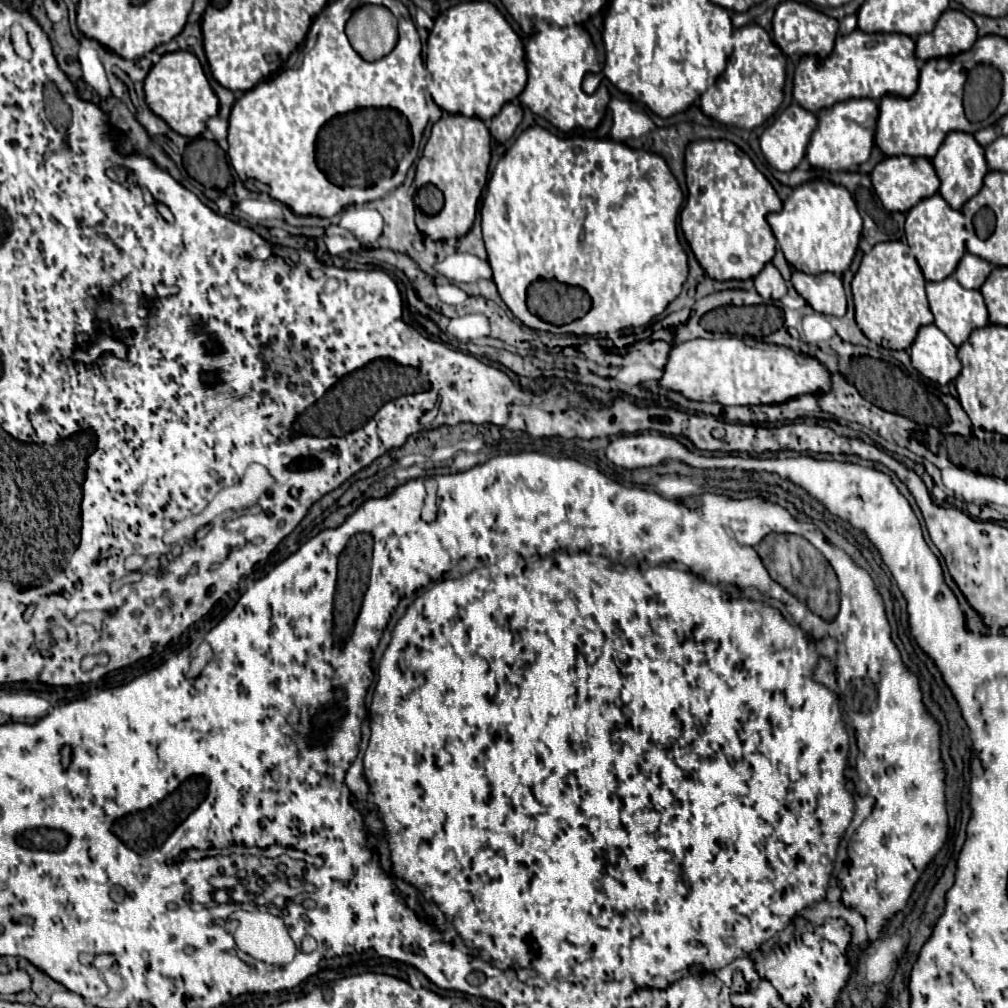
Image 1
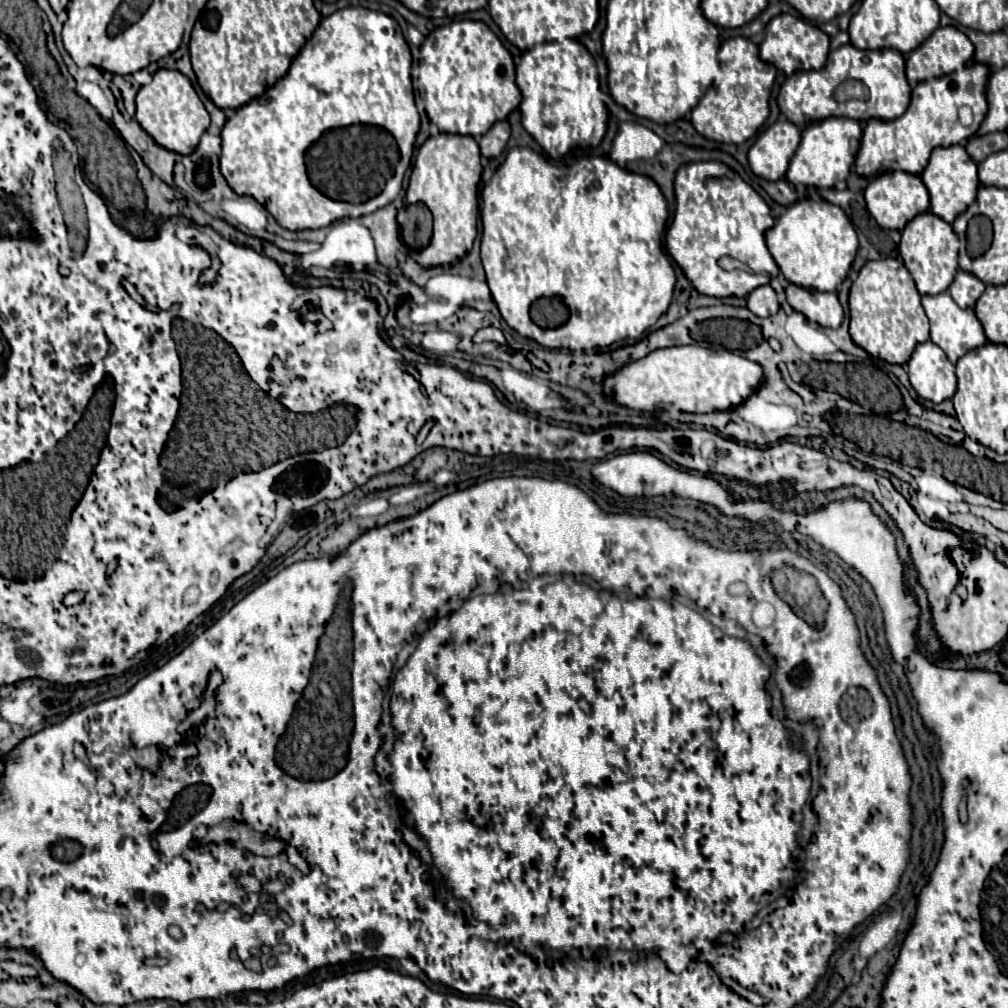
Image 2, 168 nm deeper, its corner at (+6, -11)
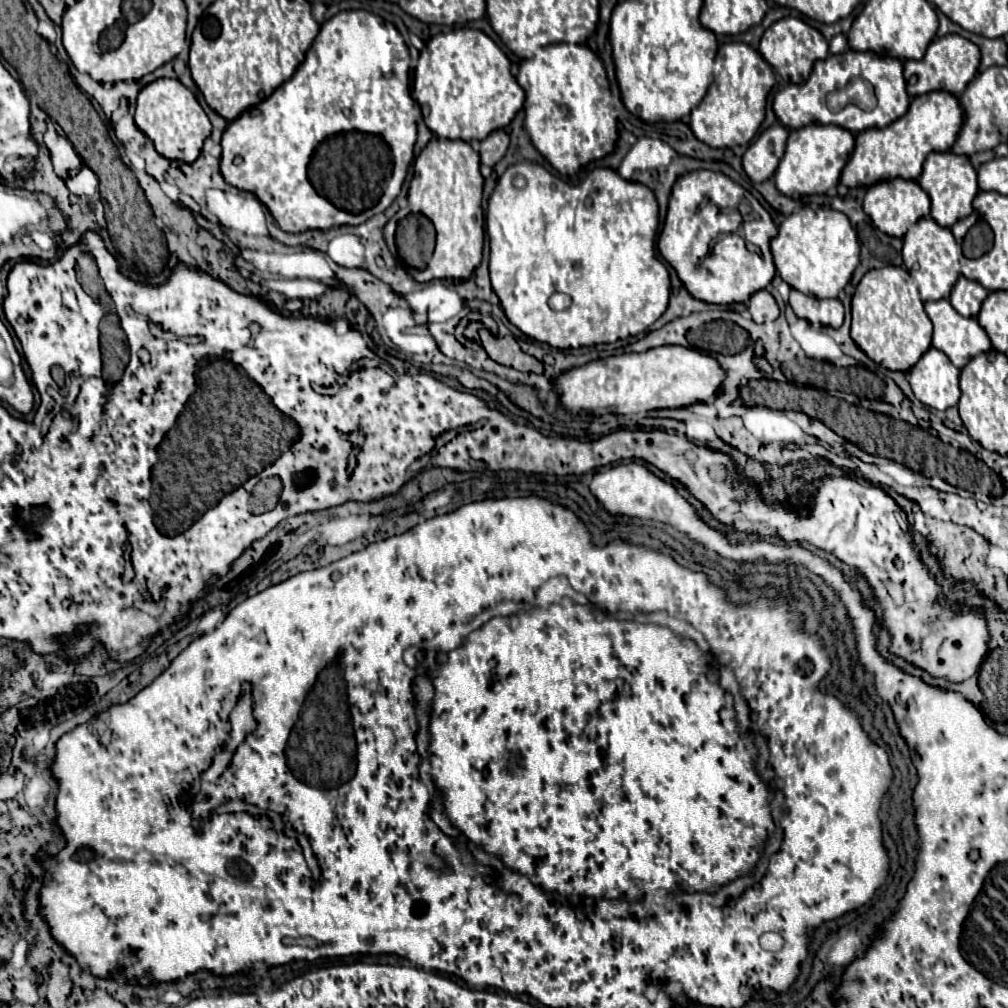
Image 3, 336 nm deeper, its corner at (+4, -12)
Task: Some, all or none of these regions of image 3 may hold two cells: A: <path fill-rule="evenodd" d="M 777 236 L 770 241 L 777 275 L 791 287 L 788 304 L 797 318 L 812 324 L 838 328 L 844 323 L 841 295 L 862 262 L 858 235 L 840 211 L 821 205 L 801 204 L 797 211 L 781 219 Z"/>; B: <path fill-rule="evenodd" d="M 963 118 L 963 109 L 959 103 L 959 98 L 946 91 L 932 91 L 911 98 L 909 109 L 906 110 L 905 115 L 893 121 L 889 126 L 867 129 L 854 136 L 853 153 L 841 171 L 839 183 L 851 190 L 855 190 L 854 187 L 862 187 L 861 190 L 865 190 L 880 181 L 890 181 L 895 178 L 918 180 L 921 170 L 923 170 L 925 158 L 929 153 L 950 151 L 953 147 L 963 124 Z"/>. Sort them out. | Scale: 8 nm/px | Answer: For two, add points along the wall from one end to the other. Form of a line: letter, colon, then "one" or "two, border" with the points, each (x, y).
A: two, border (792, 289), (794, 288), (819, 298), (839, 297)
B: one

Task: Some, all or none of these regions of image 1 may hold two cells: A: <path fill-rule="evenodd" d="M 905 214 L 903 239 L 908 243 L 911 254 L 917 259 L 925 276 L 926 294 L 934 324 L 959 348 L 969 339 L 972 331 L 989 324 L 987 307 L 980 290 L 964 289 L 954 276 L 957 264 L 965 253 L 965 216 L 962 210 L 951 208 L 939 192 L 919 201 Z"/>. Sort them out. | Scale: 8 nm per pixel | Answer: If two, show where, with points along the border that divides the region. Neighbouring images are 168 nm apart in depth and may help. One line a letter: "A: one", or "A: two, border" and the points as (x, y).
A: two, border (953, 274), (941, 280), (926, 282)

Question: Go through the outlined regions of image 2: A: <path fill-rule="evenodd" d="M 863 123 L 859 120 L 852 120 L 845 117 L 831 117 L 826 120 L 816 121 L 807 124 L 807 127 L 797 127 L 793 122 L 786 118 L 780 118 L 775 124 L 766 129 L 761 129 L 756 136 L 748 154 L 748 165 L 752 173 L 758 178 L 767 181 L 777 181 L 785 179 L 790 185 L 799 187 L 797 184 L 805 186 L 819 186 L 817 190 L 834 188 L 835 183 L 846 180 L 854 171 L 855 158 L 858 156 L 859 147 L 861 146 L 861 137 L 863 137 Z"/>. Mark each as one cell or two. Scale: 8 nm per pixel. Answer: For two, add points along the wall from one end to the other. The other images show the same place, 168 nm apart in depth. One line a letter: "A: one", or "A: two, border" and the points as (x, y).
A: two, border (801, 128), (798, 146), (790, 157), (784, 178)

